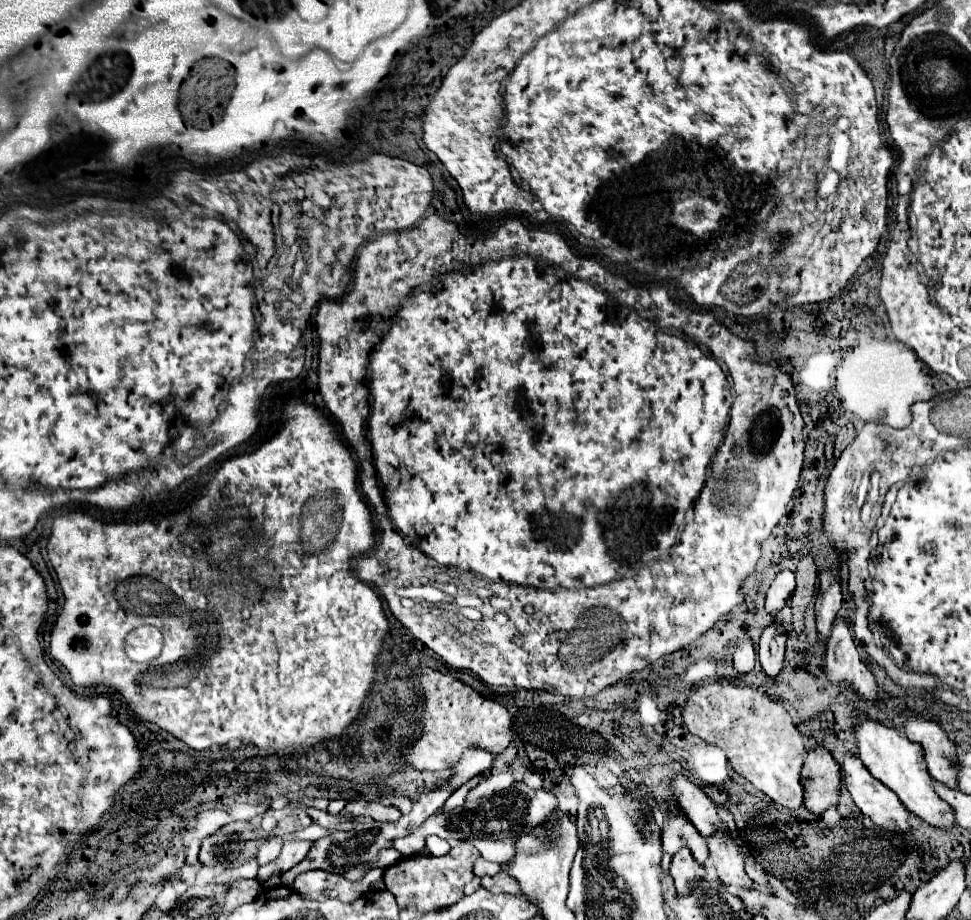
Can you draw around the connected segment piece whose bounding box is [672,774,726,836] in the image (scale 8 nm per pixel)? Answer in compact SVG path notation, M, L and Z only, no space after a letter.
M676 774L672 778L672 786L674 786L674 794L680 808L692 820L692 824L702 836L708 836L716 828L726 826L716 812L716 804L696 784L692 784L688 776Z

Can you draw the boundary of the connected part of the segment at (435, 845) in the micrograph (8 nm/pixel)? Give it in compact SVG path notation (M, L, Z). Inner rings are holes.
M430 836L430 838L426 840L426 848L432 852L432 856L444 856L444 854L448 854L450 844L448 844L446 840L440 840L440 838L436 838L436 836Z

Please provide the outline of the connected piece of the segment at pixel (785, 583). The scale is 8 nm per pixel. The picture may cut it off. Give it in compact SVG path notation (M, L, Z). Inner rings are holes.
M790 570L778 572L778 576L774 578L774 582L766 594L766 610L770 614L776 614L778 610L782 610L786 600L794 592L794 586L796 586L794 584L794 572L790 572Z

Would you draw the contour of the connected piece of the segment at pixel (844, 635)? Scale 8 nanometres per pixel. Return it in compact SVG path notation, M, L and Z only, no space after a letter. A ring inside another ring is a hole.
M836 618L836 626L832 626L832 634L828 638L826 652L826 672L832 682L854 686L856 694L874 700L878 698L878 686L874 674L860 660L858 646L850 632L850 622L846 618Z

